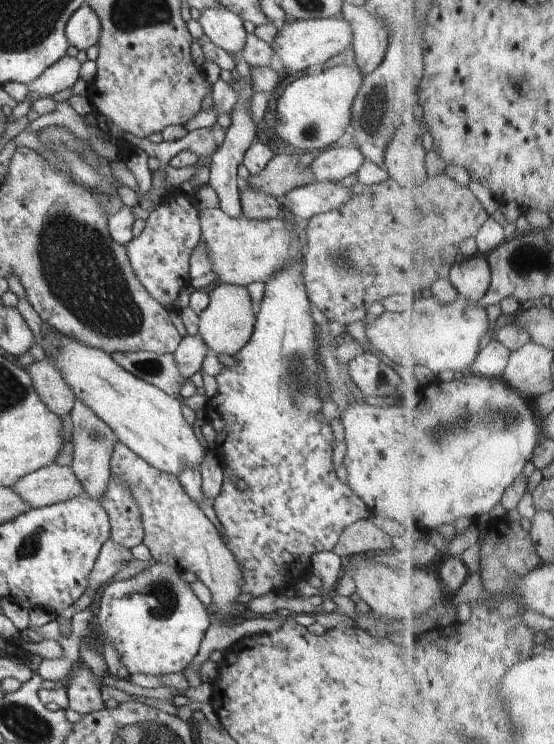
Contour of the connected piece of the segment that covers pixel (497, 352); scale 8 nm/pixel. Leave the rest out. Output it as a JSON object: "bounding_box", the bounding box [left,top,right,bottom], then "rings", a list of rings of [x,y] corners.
{"bounding_box":[468,338,513,377],"rings":[[[494,338],[480,353],[474,364],[468,368],[468,373],[487,377],[501,377],[507,371],[513,350],[498,338]]]}

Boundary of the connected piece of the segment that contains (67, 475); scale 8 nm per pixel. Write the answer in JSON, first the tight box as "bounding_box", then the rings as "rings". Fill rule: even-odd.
{"bounding_box":[10,463,85,509],"rings":[[[52,463],[28,473],[10,487],[32,509],[45,507],[85,494],[71,467]]]}

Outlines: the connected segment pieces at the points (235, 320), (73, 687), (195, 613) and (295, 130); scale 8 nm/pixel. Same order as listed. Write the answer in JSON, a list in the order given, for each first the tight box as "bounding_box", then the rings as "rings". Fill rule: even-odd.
[{"bounding_box":[199,283,255,356],"rings":[[[214,283],[208,293],[208,306],[199,314],[199,335],[211,354],[234,356],[250,340],[255,326],[255,314],[250,294],[243,285],[227,283]]]},{"bounding_box":[65,660,104,715],"rings":[[[81,660],[70,670],[70,681],[65,686],[69,698],[69,708],[87,715],[102,710],[104,707],[100,696],[100,682]]]},{"bounding_box":[94,562,212,676],"rings":[[[156,562],[129,579],[112,581],[102,592],[94,622],[102,634],[101,639],[112,644],[130,676],[182,673],[199,651],[200,643],[212,621],[208,618],[204,604],[190,589],[190,584],[180,578],[180,573],[178,566]]]},{"bounding_box":[270,64,364,151],"rings":[[[338,64],[332,68],[326,68],[320,74],[308,74],[307,76],[300,76],[294,82],[290,82],[284,92],[278,98],[278,104],[275,113],[270,119],[276,126],[276,135],[279,139],[294,149],[319,151],[327,149],[328,147],[336,146],[338,140],[342,138],[345,131],[351,129],[351,107],[360,91],[361,85],[364,82],[364,77],[360,74],[360,69],[356,64]]]}]

